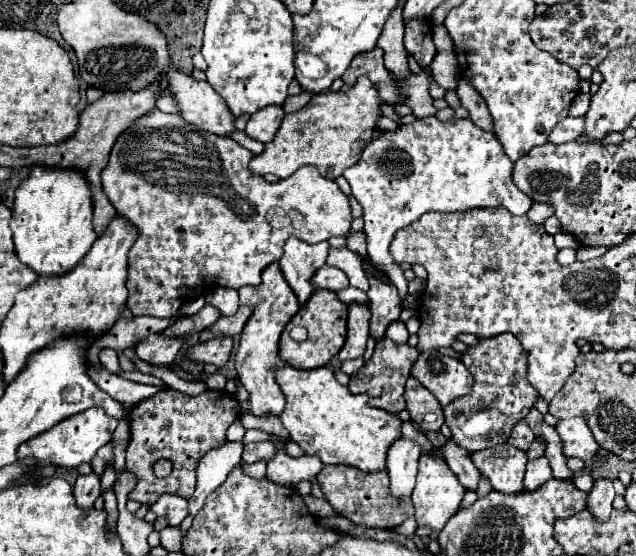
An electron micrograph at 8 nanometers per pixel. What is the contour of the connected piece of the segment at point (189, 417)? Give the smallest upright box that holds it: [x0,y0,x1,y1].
[126,389,240,505]

